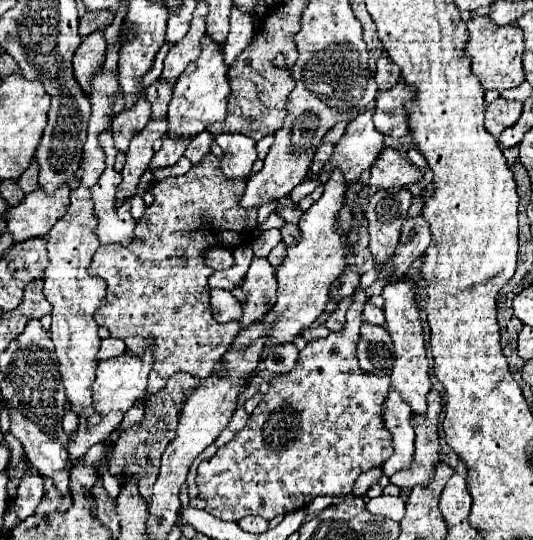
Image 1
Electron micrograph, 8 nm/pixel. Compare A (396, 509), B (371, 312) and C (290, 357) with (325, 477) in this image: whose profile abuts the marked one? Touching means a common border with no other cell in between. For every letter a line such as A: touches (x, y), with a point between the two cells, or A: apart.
A: apart
B: touches (363, 309)
C: touches (292, 366)

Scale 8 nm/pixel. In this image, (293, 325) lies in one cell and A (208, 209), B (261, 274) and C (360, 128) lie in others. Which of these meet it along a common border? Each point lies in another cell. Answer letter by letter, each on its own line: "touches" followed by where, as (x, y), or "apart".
A: touches (234, 338)
B: touches (271, 307)
C: touches (342, 173)

